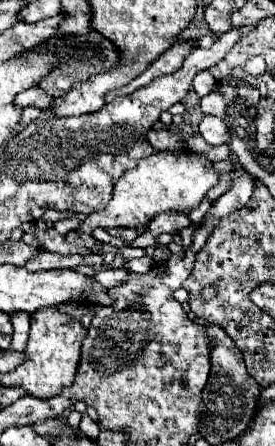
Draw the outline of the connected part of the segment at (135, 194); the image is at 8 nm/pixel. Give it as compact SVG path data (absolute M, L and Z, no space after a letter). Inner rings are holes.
M185 149L181 153L173 151L159 151L139 161L139 165L127 171L119 183L115 183L113 199L103 211L91 213L81 223L81 233L91 233L97 227L111 229L111 227L137 227L147 225L153 215L161 211L191 211L195 209L201 199L207 195L211 187L217 185L219 175L213 171L213 163L203 155Z

